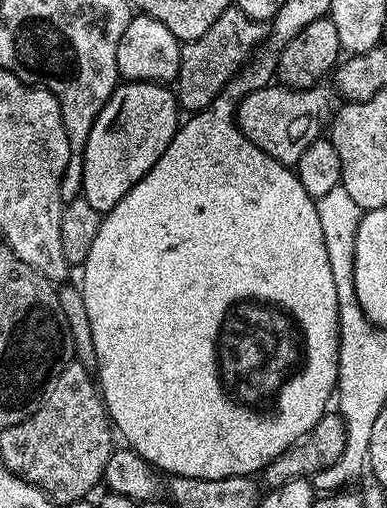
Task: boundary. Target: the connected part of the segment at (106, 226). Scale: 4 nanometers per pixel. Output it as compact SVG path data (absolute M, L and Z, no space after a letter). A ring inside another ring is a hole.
M223 93L206 108L205 111L195 111L189 116L190 119L181 124L177 133L172 137L168 149L148 169L148 173L137 183L132 185L132 189L108 212L105 212L100 225L100 233L96 233L96 241L92 241L92 249L88 249L88 257L85 263L81 264L82 283L80 290L84 297L84 309L88 309L88 321L92 324L92 345L96 349L98 366L96 368L96 382L102 392L102 399L106 403L106 414L110 416L110 421L115 432L122 434L121 442L129 447L131 451L137 453L145 463L159 472L166 471L167 476L179 475L180 477L200 477L201 479L223 479L224 477L236 477L244 475L247 477L257 476L266 470L266 466L284 449L288 449L297 439L304 437L316 421L320 421L322 415L327 414L326 402L331 402L338 386L338 302L336 301L336 285L332 281L332 267L328 265L328 249L324 245L324 229L320 229L320 217L318 216L318 205L316 200L309 195L300 185L297 174L289 166L283 165L268 153L264 153L248 137L244 137L242 130L238 128L236 122L236 107L230 104L229 94Z

